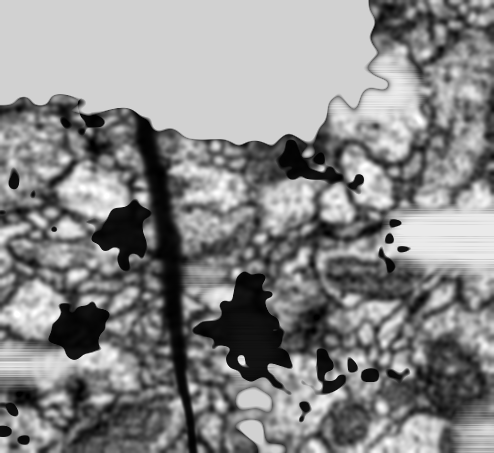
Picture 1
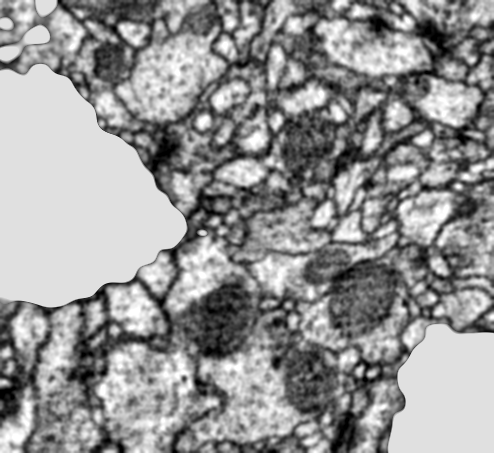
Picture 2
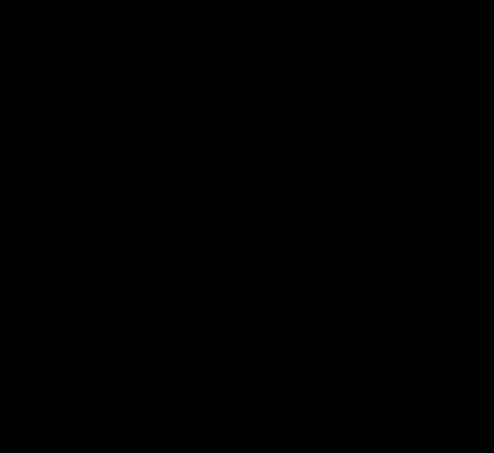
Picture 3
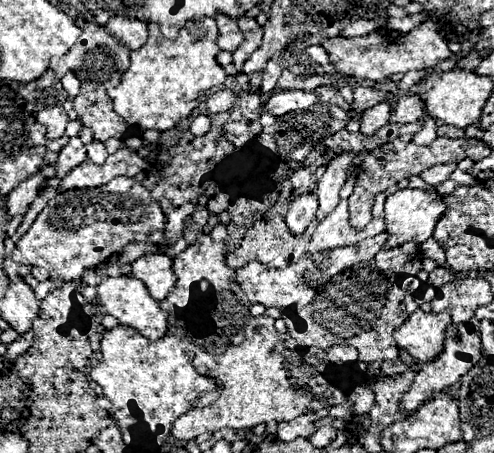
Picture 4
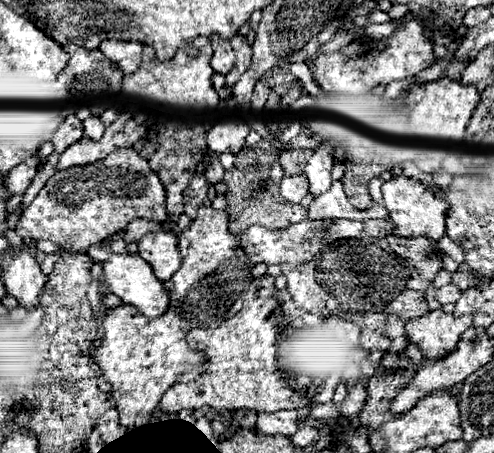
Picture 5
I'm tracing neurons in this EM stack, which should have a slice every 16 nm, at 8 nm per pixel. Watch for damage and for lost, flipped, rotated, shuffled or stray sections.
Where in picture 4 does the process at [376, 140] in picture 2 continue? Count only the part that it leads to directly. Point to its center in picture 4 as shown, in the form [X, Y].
[374, 117]

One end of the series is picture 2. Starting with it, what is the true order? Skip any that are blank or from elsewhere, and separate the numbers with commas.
2, 1, 4, 5

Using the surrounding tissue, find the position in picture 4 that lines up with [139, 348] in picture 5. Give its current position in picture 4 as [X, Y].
[142, 370]

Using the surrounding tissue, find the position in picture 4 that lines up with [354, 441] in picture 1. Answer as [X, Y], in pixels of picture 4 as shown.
[92, 47]

